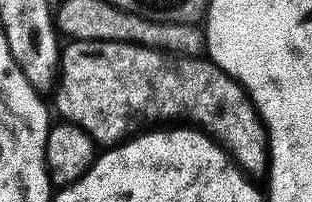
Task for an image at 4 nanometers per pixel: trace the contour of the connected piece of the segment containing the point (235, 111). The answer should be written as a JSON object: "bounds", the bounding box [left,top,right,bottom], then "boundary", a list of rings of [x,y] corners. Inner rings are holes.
{"bounds":[54,40,268,178],"boundary":[[[74,40],[63,45],[60,53],[60,66],[58,75],[54,85],[54,93],[56,92],[56,108],[54,104],[54,112],[56,112],[61,121],[78,126],[82,130],[86,130],[86,134],[90,134],[90,138],[96,141],[100,146],[115,146],[131,137],[133,134],[141,131],[142,125],[140,120],[164,120],[160,122],[191,122],[193,125],[199,126],[203,131],[207,132],[245,173],[251,168],[256,168],[256,178],[263,177],[268,171],[268,131],[264,128],[256,128],[256,124],[260,121],[260,116],[256,113],[256,108],[252,104],[252,99],[247,92],[240,87],[240,83],[234,78],[230,78],[222,71],[217,64],[212,63],[207,58],[200,56],[170,56],[166,52],[158,50],[150,50],[142,46],[134,46],[126,42],[102,42],[101,40]]]}

